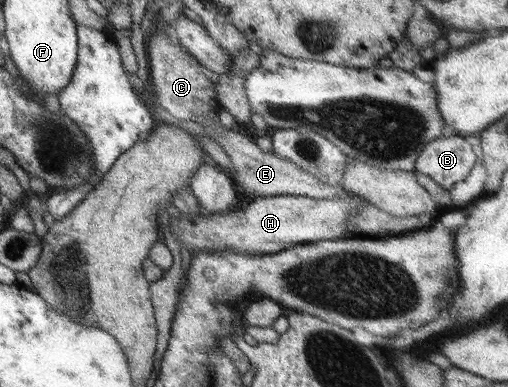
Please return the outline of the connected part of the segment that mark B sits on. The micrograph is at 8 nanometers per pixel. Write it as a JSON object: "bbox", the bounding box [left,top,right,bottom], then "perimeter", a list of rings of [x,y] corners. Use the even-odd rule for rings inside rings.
{"bbox":[414,133,476,191],"perimeter":[[[448,133],[426,144],[414,171],[427,175],[449,191],[471,173],[476,163],[472,145],[456,134]]]}

